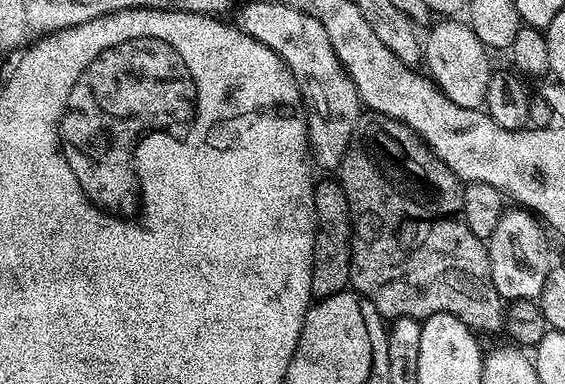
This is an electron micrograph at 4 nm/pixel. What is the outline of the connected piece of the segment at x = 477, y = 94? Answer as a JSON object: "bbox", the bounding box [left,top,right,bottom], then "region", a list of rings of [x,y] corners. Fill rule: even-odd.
{"bbox":[422,17,493,109],"region":[[[444,17],[425,34],[422,39],[422,63],[433,83],[440,88],[454,105],[462,105],[466,109],[480,109],[484,107],[486,85],[490,85],[493,64],[488,64],[489,48],[468,26],[467,22],[456,17]]]}

